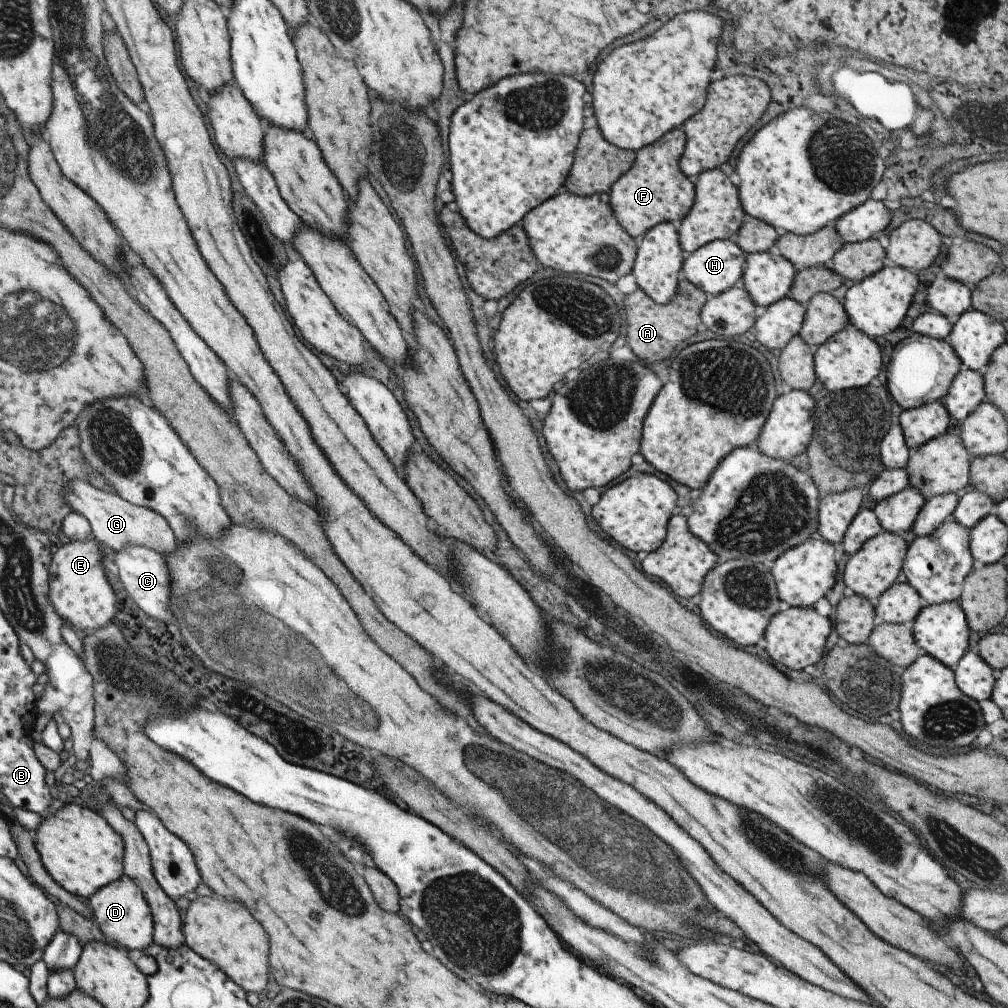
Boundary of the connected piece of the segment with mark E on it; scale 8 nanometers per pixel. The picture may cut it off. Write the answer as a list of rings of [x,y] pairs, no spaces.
[[[91,538],[91,540],[85,542],[72,541],[63,544],[58,549],[55,549],[50,563],[50,570],[48,570],[50,572],[48,598],[50,598],[52,606],[54,606],[54,610],[58,612],[58,616],[62,618],[65,624],[85,632],[99,630],[110,623],[116,613],[116,604],[118,604],[112,586],[104,572],[102,551],[100,542],[96,538]]]

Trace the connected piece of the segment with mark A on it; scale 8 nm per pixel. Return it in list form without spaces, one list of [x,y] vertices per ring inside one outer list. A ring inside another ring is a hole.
[[[684,276],[678,281],[676,296],[666,304],[658,304],[648,296],[640,287],[626,295],[624,306],[626,307],[627,329],[626,344],[630,350],[638,356],[640,362],[654,364],[670,356],[678,343],[684,342],[696,334],[701,323],[701,308],[709,299],[703,290],[694,286]]]

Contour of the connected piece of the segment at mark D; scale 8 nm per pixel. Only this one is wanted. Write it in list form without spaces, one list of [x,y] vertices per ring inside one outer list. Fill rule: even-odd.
[[[122,874],[118,880],[97,890],[88,900],[92,918],[108,941],[128,950],[146,950],[153,942],[154,920],[150,904],[132,878]]]

